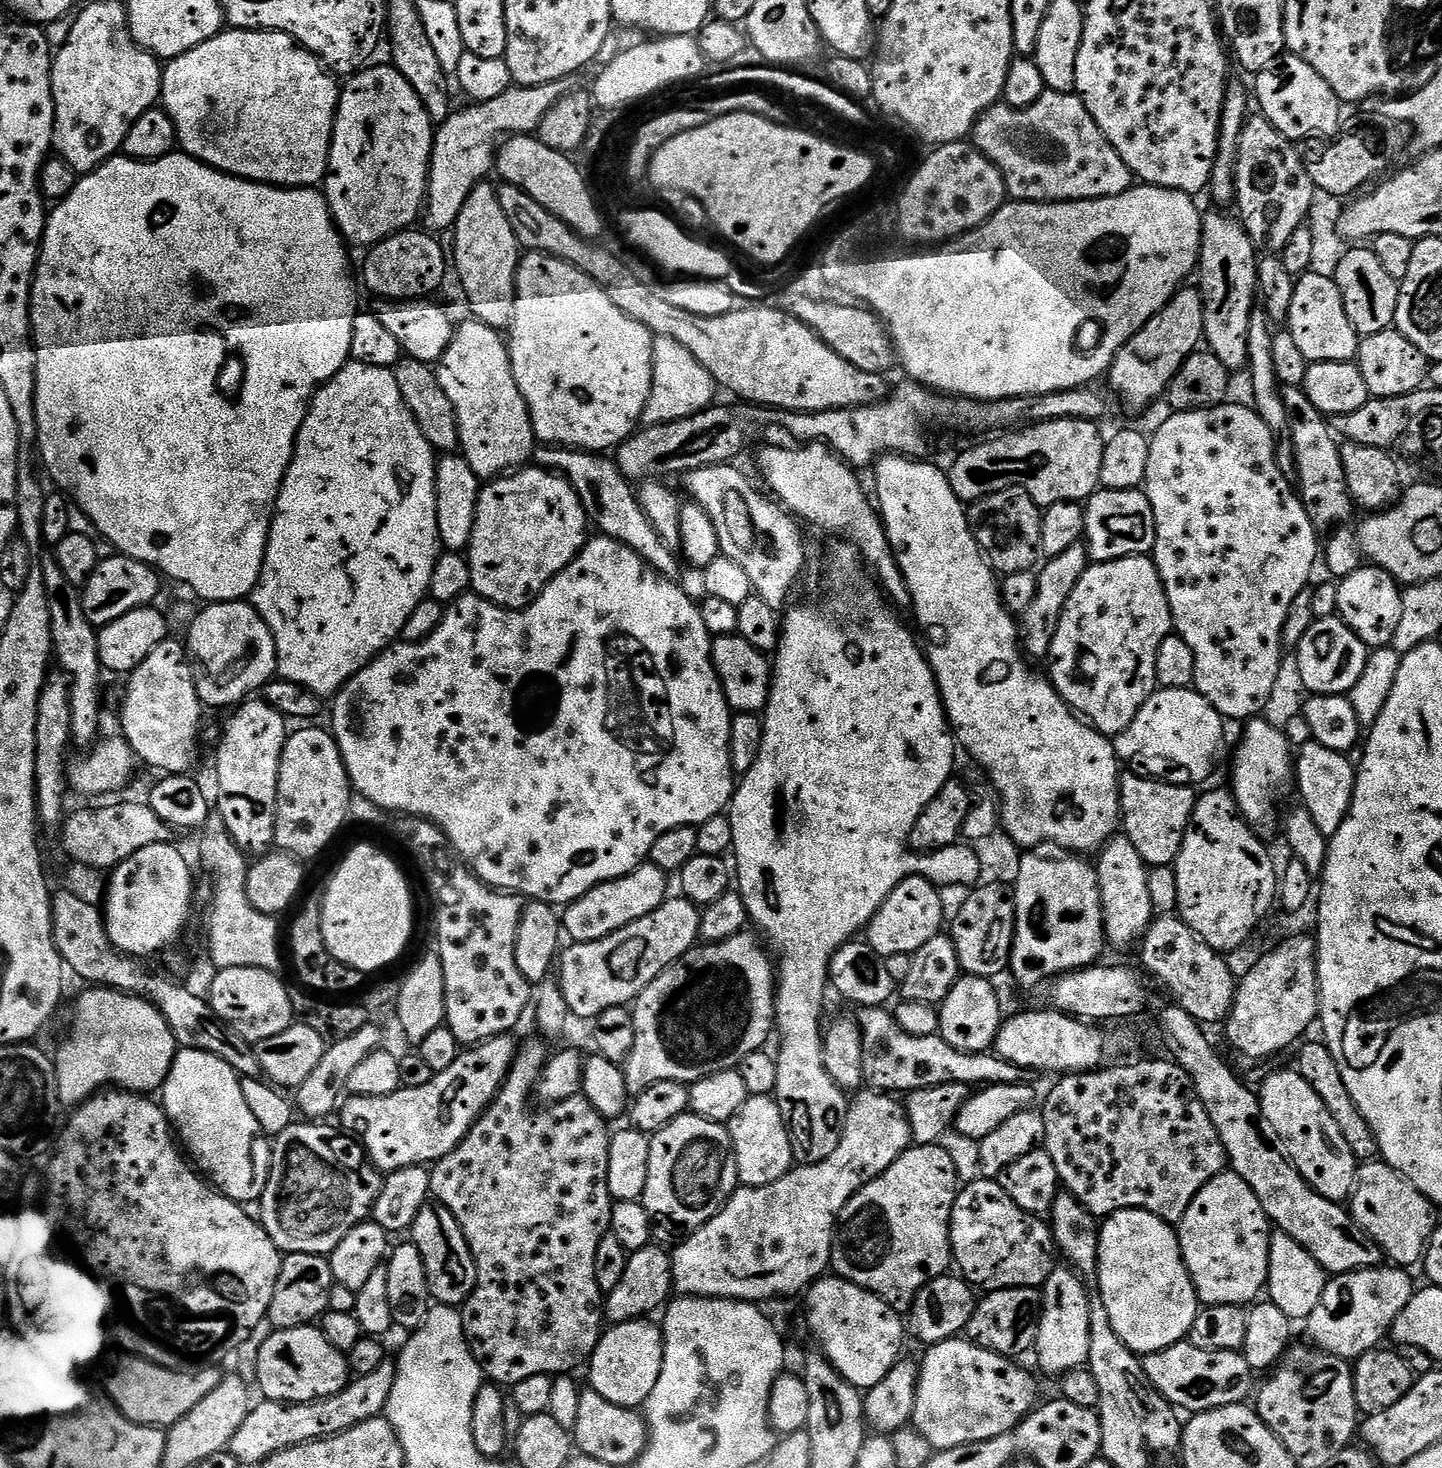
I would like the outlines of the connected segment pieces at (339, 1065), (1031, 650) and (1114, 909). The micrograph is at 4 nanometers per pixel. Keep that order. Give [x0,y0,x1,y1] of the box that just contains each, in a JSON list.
[[294,1022,381,1122],[1018,543,1090,657],[1095,834,1154,948]]

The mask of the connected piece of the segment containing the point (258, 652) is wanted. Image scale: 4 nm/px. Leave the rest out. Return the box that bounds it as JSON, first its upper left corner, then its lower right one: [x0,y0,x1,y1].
[186,599,277,709]

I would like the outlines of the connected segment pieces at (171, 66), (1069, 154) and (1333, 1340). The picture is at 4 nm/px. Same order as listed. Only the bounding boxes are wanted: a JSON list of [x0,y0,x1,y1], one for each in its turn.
[[159,28,341,188],[970,90,1134,202],[1306,1266,1414,1362]]

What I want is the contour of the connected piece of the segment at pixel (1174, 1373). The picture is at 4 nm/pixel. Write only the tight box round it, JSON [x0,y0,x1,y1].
[1142,1342,1254,1414]

